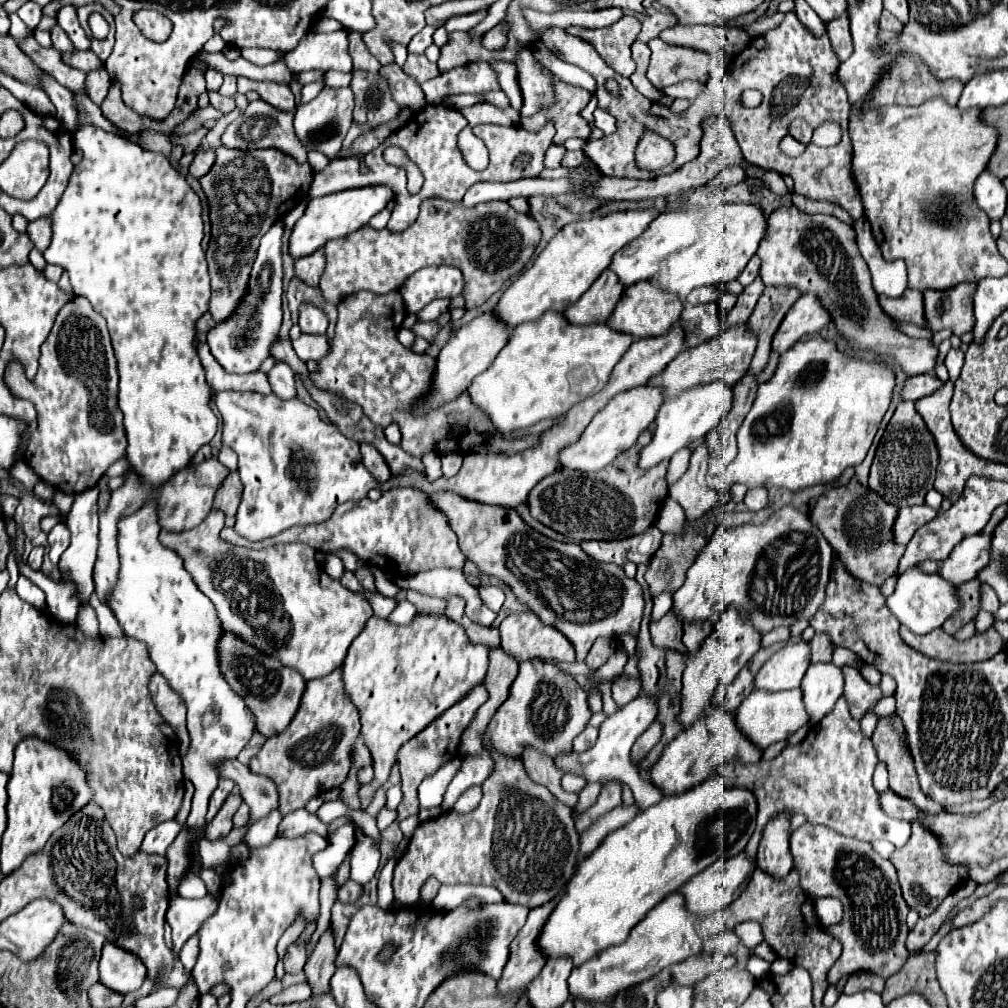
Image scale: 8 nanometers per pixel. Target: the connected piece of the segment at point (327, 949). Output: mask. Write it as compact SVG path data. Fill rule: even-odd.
M329 928L317 942L315 952L311 954L311 958L303 968L307 984L311 988L311 996L329 992L329 978L333 976L335 970L335 958L337 958L337 950L333 946L333 934Z

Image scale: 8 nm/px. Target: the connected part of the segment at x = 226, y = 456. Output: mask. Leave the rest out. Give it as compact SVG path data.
M223 446L223 448L219 450L217 458L219 458L219 462L221 462L223 466L227 466L231 472L237 470L237 456L233 454L233 450L229 450L229 446Z

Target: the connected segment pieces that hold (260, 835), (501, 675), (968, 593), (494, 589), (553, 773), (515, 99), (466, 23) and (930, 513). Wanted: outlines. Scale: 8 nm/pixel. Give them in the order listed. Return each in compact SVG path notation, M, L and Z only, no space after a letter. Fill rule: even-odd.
M273 810L273 812L267 814L265 818L253 822L253 824L247 828L245 836L243 836L243 844L245 844L247 848L261 848L261 846L271 843L277 835L281 818L283 818L281 812L279 812L279 810Z
M501 648L489 650L489 670L485 676L489 700L477 712L473 726L469 726L469 730L465 732L465 738L461 738L461 748L469 750L469 752L481 748L481 746L477 746L477 734L481 734L481 726L485 726L485 722L489 722L489 718L493 718L497 708L509 696L509 688L511 688L513 680L517 678L517 672L519 672L519 662L511 654L503 652Z
M973 580L973 582L965 582L959 586L961 590L961 610L949 618L949 622L945 622L943 630L947 634L955 634L959 628L963 628L967 622L975 620L977 612L979 612L979 598L981 598L981 582Z
M483 586L479 588L479 598L487 604L493 612L499 612L501 604L505 602L505 592L499 586Z
M525 750L523 754L523 766L525 770L529 770L529 778L535 782L535 784L541 784L545 786L547 790L553 790L555 798L563 800L567 806L575 808L579 796L575 793L565 792L561 788L561 776L563 772L557 770L557 766L553 764L553 760L549 758L541 758L539 754L535 754L533 750Z
M491 60L489 62L493 72L497 74L497 82L499 82L499 88L505 92L505 96L509 98L511 106L515 110L521 108L521 102L519 102L519 86L517 86L517 72L515 72L515 66L511 62L501 62L501 60Z
M481 10L481 12L475 12L475 14L467 14L467 16L453 16L443 26L445 26L447 32L467 32L475 24L479 24L485 16L487 16L487 10Z
M927 504L901 508L899 516L897 516L897 526L893 528L893 534L895 534L897 542L907 544L913 538L915 530L919 530L921 526L931 522L935 516L937 516L937 512L933 508L929 508Z

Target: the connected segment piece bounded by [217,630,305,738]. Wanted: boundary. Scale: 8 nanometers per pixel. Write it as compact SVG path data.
M223 630L223 636L217 644L217 654L223 678L229 682L231 690L245 700L245 706L255 716L255 732L269 738L279 734L283 726L289 726L301 702L301 694L305 690L305 678L297 670L283 666L277 658L267 656L265 652L253 648L251 644L247 644L229 630Z

